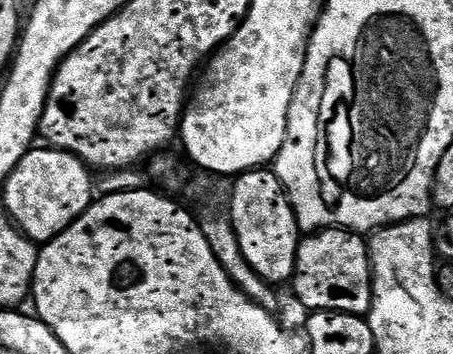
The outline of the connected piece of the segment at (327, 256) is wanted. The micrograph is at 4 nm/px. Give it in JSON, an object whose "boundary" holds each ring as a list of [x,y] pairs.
{"boundary":[[[329,229],[309,234],[301,242],[296,258],[296,295],[300,303],[308,307],[309,312],[314,311],[341,311],[351,315],[367,316],[372,309],[372,260],[370,258],[370,247],[364,243],[355,231],[343,229]]]}

